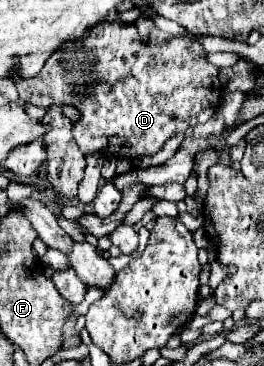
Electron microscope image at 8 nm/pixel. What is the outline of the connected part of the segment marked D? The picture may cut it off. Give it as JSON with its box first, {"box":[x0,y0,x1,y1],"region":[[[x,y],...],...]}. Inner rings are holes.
{"box":[16,19,222,159],"region":[[[112,19],[92,27],[80,43],[66,43],[66,47],[60,47],[46,61],[46,67],[38,75],[32,79],[20,79],[16,89],[22,103],[32,103],[36,107],[48,109],[50,105],[62,103],[76,105],[82,111],[82,121],[74,125],[74,139],[84,155],[100,151],[116,157],[136,159],[144,155],[156,155],[174,135],[190,133],[196,125],[212,119],[220,97],[210,97],[210,89],[222,89],[218,71],[218,67],[206,61],[206,51],[194,39],[194,35],[176,37],[154,29],[150,33],[150,43],[144,45],[134,25]]]}

